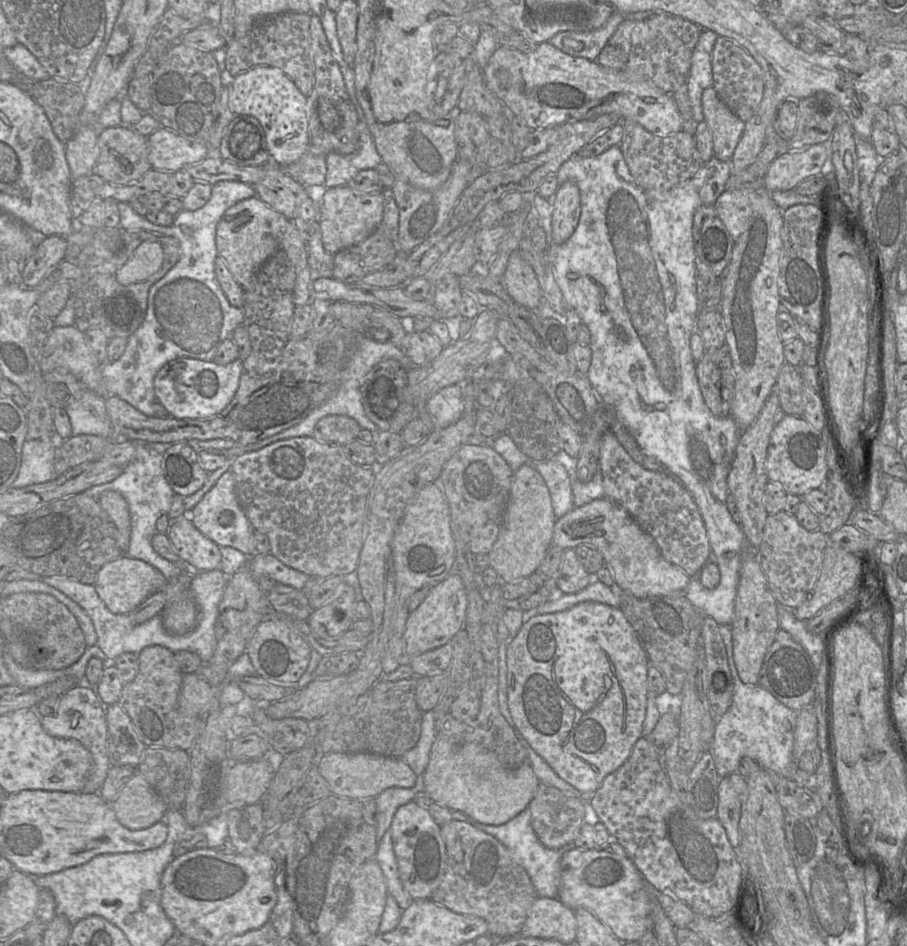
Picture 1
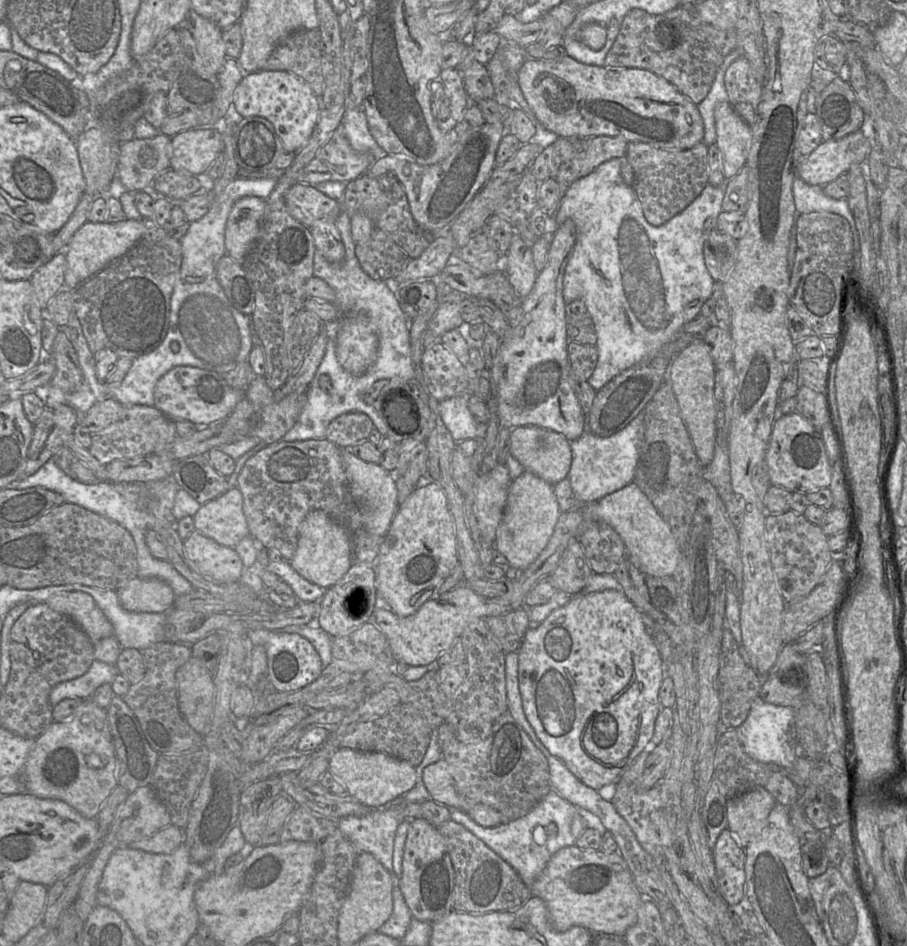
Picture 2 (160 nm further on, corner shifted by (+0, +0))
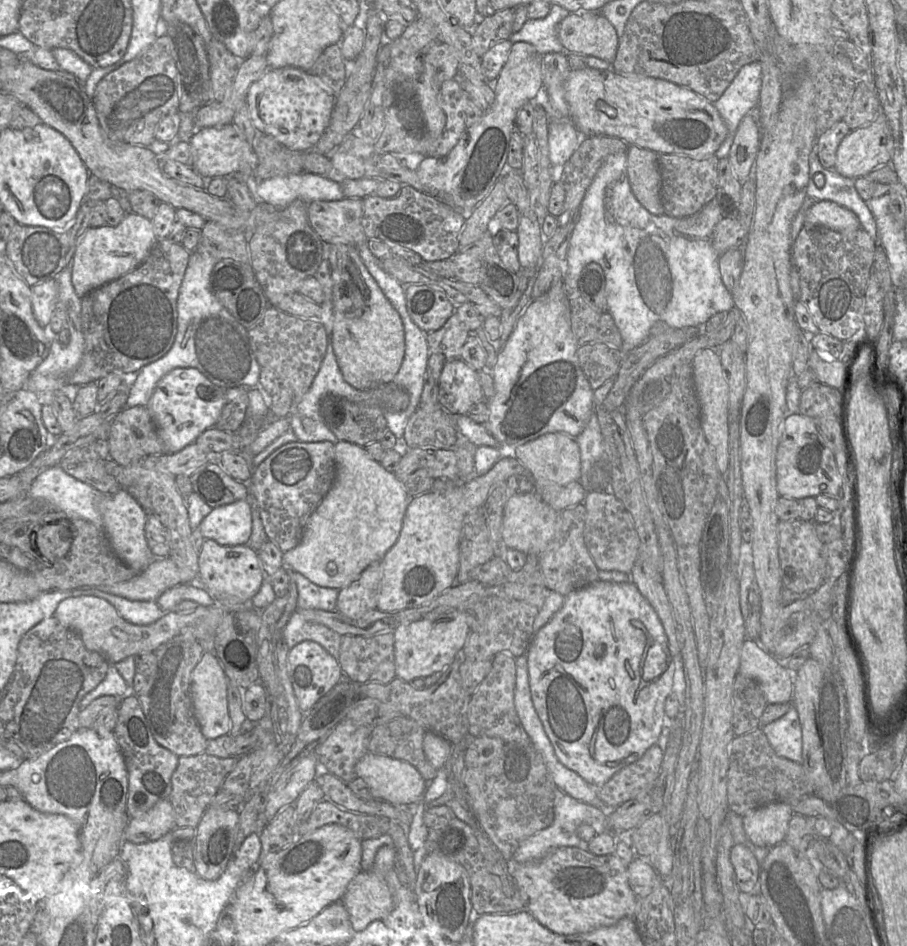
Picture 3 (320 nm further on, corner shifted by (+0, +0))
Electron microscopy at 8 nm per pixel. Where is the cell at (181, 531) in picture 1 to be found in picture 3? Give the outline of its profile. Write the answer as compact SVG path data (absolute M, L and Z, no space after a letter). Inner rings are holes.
M205 539L204 542L203 542L201 551L198 553L198 563L199 563L199 575L198 575L198 578L197 578L197 583L199 585L201 585L203 588L205 588L205 590L215 599L215 604L216 604L216 599L228 599L230 604L247 604L247 605L249 605L250 600L258 593L258 591L259 591L259 589L261 587L261 584L262 584L262 582L264 580L264 572L262 571L257 552L255 550L249 548L247 545L222 546L222 545L218 544L217 542L215 542L214 540Z

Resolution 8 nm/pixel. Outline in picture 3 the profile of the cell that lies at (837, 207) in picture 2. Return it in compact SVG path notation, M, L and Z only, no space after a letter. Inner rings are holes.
M815 143L809 155L809 180L806 187L806 196L813 199L815 202L824 200L831 201L854 212L859 219L861 227L877 245L878 236L875 219L866 205L866 202L859 196L854 185L854 180L853 178L844 177L834 170L827 170L824 168L819 162Z

